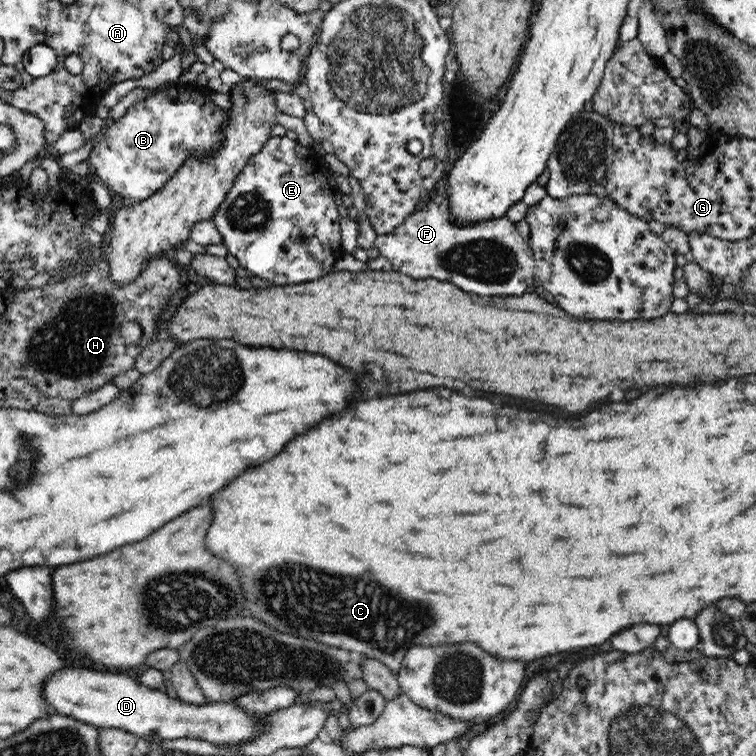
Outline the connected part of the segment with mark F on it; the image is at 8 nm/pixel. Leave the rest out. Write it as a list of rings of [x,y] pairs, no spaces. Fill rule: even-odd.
[[[431,201],[426,209],[413,212],[392,232],[378,235],[375,248],[379,254],[388,258],[396,271],[415,279],[434,278],[456,284],[466,292],[480,296],[520,296],[531,291],[534,278],[534,257],[529,241],[526,242],[516,229],[516,223],[502,216],[490,222],[476,223],[472,227],[453,226],[449,222],[449,211],[446,201],[441,204]]]

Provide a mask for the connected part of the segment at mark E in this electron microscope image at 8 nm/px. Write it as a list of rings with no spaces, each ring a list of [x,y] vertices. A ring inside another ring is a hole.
[[[287,135],[270,137],[267,143],[260,149],[260,152],[251,156],[250,160],[244,165],[242,172],[240,172],[237,180],[232,185],[230,192],[224,198],[225,201],[220,204],[211,219],[214,221],[218,231],[222,233],[224,245],[228,248],[229,254],[235,256],[239,260],[241,267],[248,270],[252,276],[258,276],[262,279],[264,278],[264,280],[272,280],[276,285],[307,283],[330,274],[334,264],[336,264],[336,261],[344,253],[340,240],[341,218],[336,207],[336,202],[334,201],[334,187],[330,186],[332,173],[330,167],[328,167],[328,163],[312,147],[304,147],[297,139],[292,140]]]

